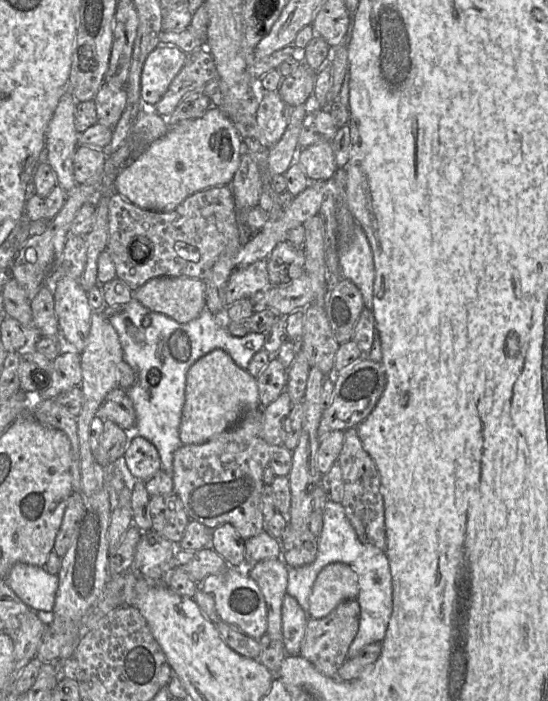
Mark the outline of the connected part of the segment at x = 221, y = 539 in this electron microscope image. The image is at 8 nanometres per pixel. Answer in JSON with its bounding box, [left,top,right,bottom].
[211,524,245,566]

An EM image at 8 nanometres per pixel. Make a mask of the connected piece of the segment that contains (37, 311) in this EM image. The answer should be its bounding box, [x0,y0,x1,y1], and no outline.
[30,286,59,336]

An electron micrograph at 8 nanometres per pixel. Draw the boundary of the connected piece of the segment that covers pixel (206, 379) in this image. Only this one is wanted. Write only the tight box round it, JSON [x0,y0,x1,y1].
[180,348,259,445]

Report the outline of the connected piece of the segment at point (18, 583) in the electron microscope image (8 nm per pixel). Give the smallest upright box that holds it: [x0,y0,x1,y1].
[5,563,58,616]

